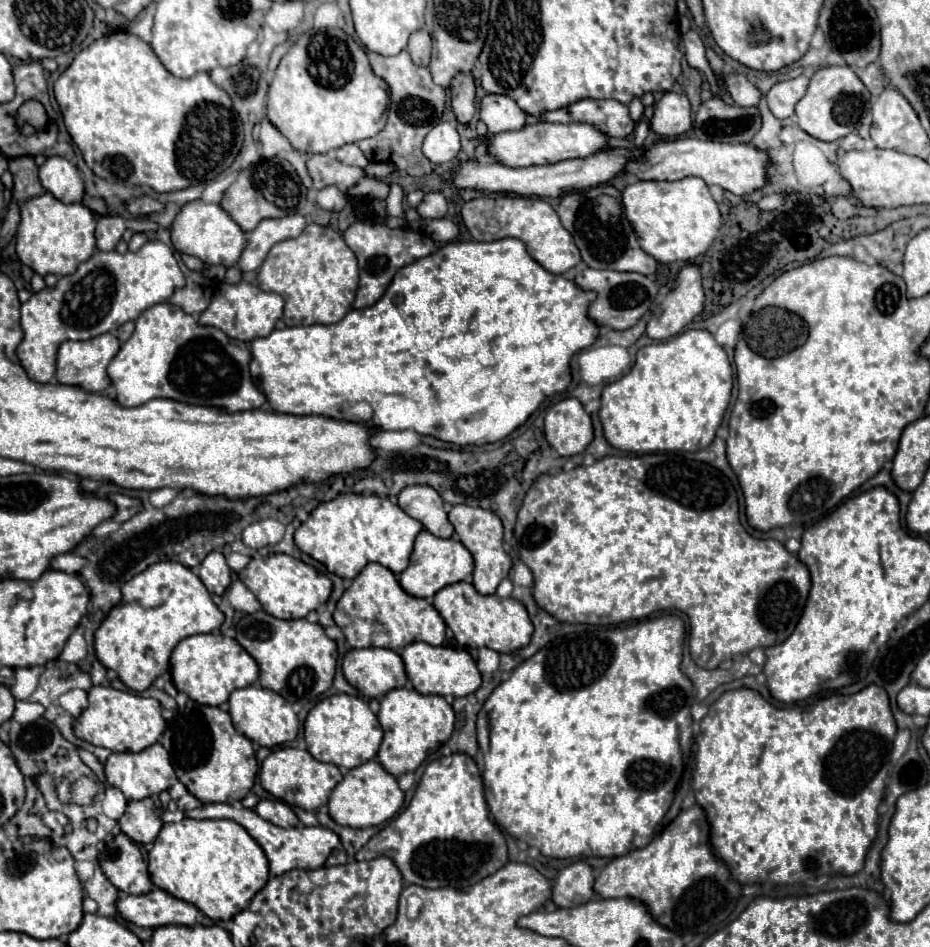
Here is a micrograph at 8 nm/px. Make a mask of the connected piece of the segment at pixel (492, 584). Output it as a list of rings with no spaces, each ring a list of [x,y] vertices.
[[[458,504],[458,506],[452,506],[452,510],[448,512],[448,520],[454,526],[458,540],[470,550],[470,554],[474,558],[474,574],[472,574],[474,588],[480,594],[494,594],[500,580],[504,580],[512,568],[512,560],[502,548],[502,522],[500,522],[500,518],[492,510]]]

